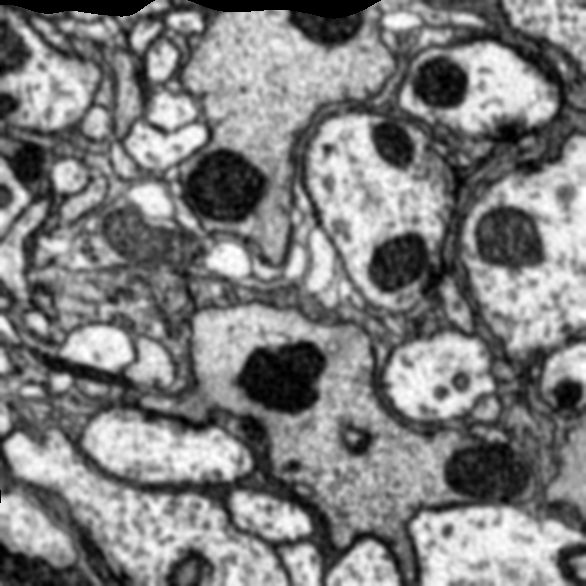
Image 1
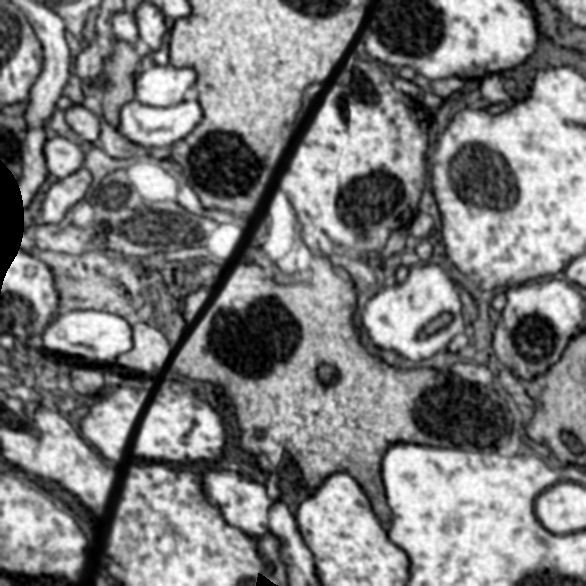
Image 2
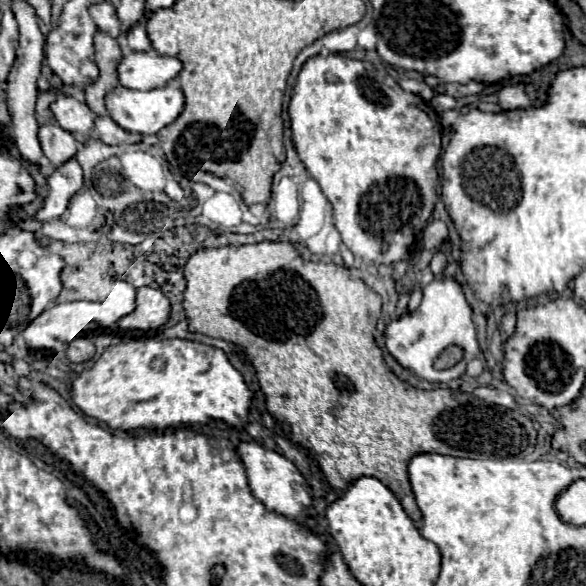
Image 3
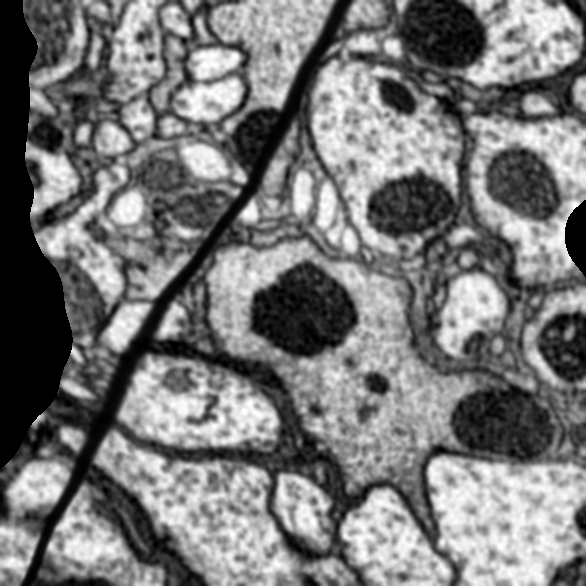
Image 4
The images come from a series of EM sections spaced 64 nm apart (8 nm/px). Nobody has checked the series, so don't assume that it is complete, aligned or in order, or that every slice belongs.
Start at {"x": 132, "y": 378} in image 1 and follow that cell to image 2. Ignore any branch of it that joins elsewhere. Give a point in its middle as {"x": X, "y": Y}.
{"x": 152, "y": 352}

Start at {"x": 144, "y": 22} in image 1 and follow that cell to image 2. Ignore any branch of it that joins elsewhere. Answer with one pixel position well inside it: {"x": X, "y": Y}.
{"x": 125, "y": 28}

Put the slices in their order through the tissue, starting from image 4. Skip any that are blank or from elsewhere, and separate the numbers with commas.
4, 3, 2, 1

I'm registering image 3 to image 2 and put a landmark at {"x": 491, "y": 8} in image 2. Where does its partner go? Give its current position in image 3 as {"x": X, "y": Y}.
{"x": 513, "y": 14}

